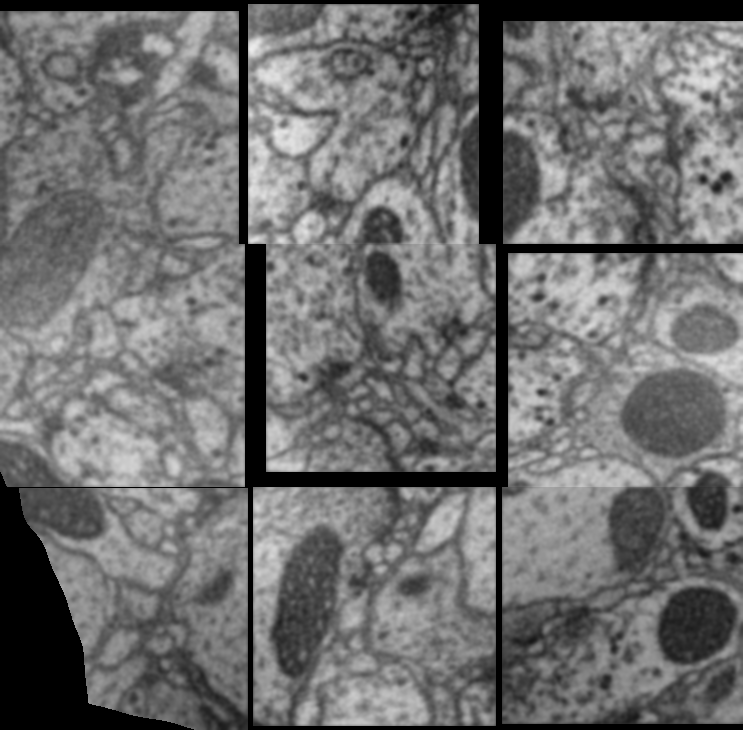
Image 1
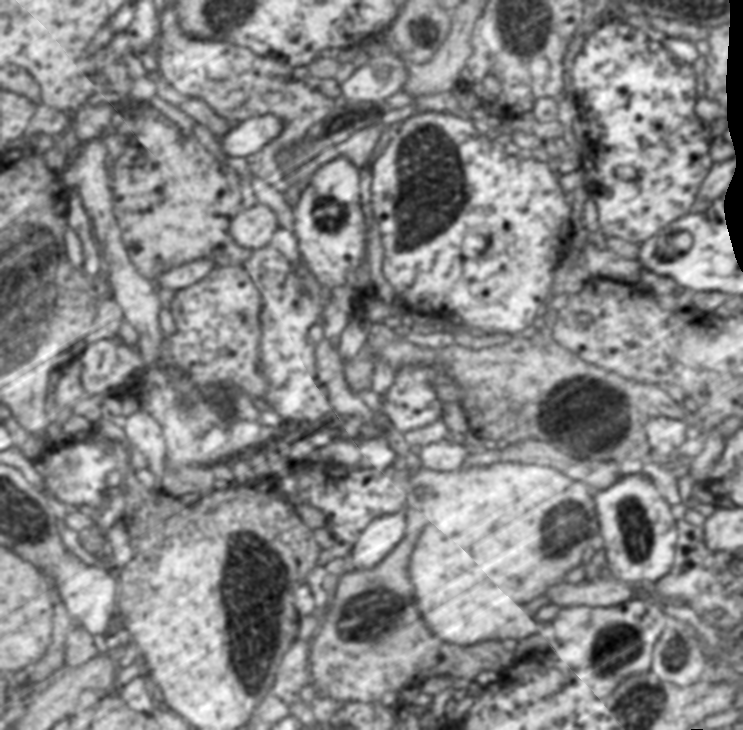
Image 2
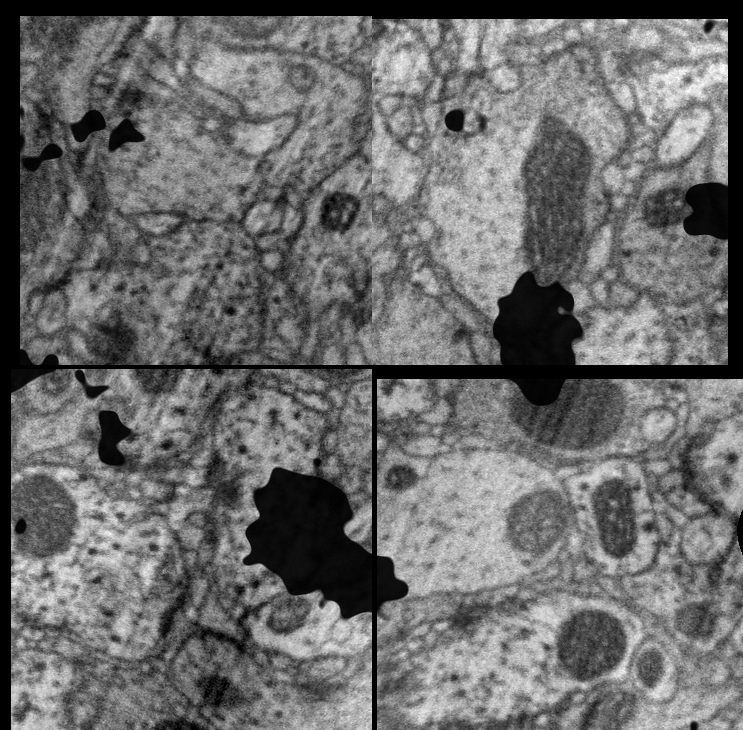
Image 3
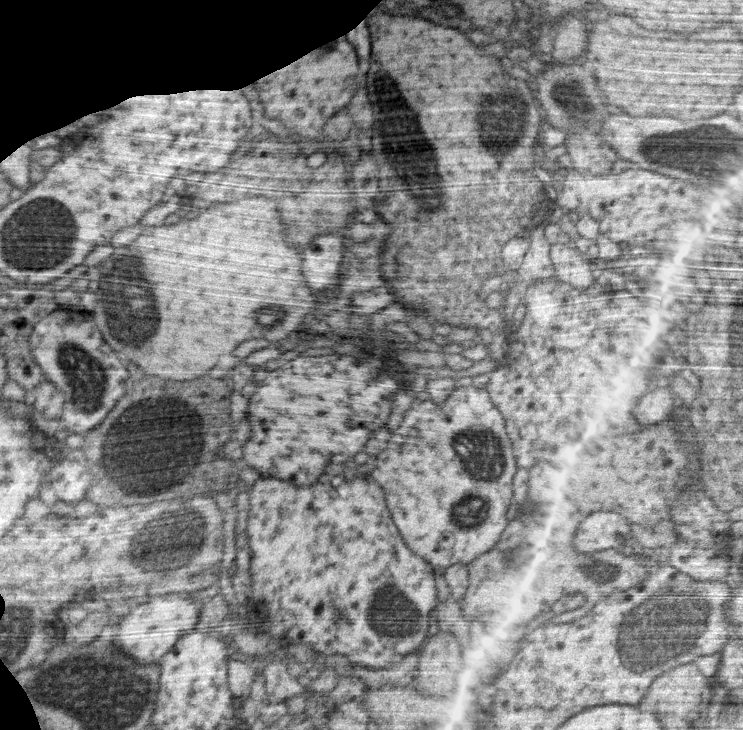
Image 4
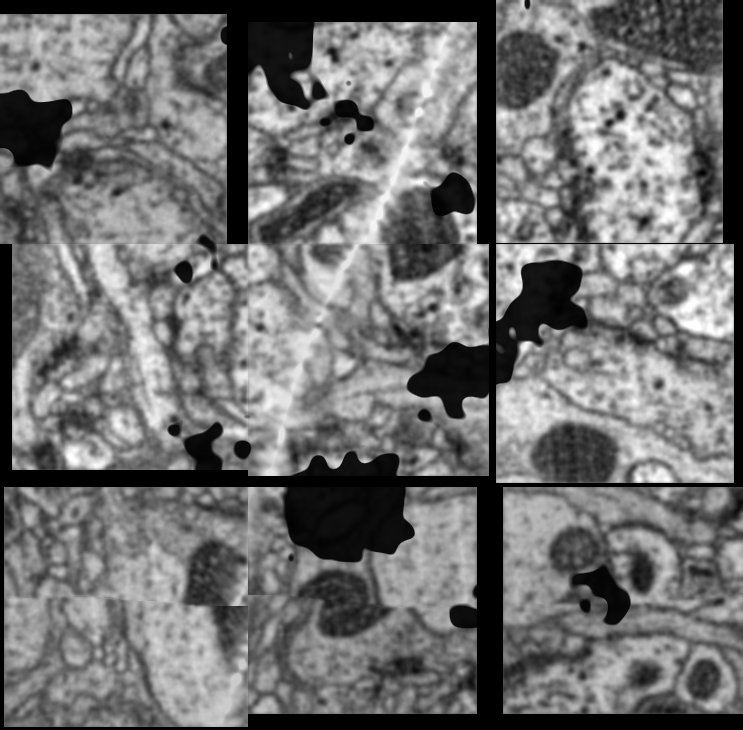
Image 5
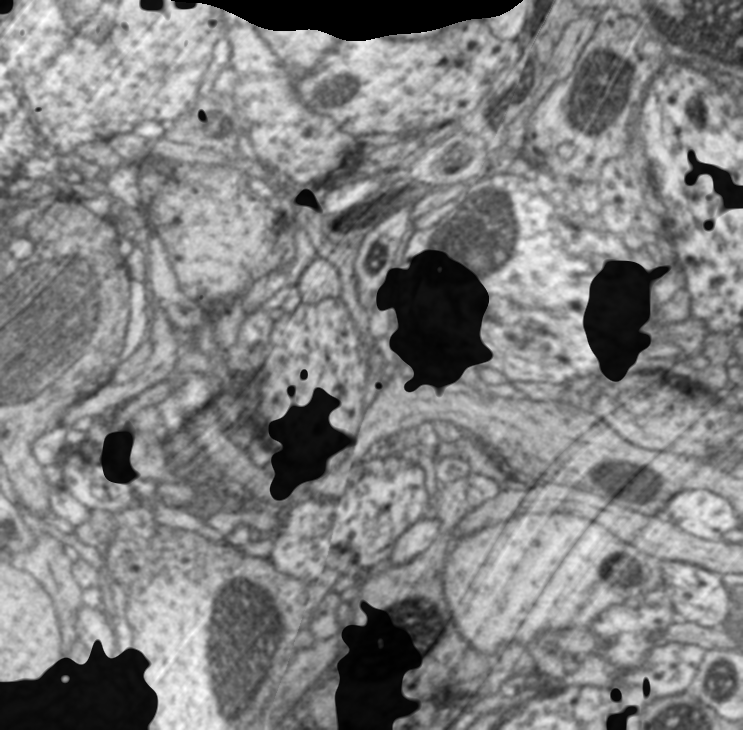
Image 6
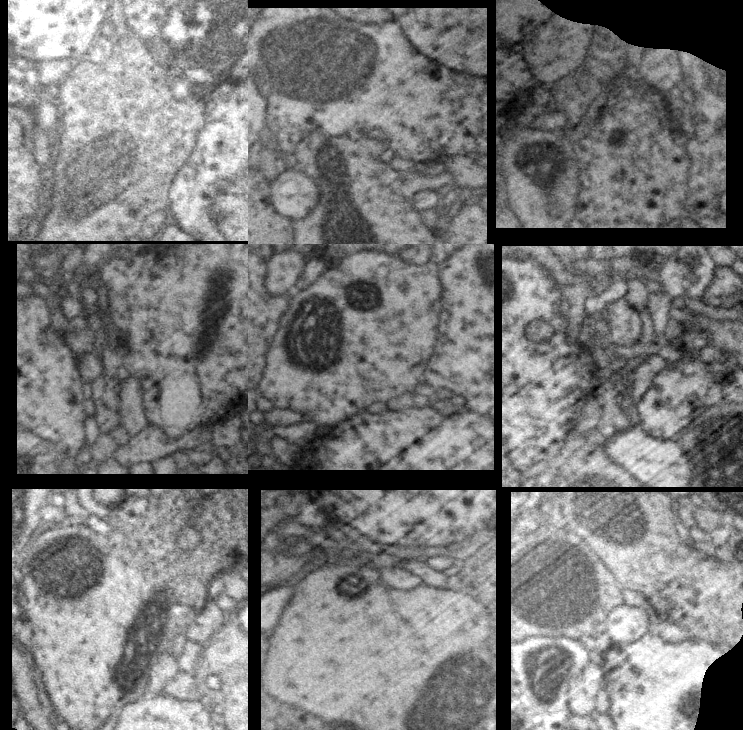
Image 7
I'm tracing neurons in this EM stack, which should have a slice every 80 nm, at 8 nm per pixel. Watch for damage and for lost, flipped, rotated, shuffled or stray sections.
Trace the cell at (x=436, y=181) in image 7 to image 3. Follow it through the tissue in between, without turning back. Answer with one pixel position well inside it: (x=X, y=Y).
(x=323, y=143)

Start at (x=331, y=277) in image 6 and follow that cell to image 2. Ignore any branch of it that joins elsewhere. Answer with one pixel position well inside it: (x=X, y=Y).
(x=255, y=228)

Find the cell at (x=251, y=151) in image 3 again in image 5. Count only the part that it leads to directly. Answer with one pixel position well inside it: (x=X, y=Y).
(x=256, y=201)

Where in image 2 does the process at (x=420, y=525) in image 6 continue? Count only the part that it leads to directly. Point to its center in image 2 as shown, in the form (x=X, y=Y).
(x=381, y=536)

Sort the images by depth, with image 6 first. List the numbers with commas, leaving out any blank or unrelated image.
6, 5, 2, 3, 1, 4, 7

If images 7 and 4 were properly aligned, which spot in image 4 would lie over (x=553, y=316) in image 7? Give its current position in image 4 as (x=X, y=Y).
(x=333, y=633)

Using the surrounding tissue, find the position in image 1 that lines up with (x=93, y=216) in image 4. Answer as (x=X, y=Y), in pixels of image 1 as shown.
(x=636, y=630)

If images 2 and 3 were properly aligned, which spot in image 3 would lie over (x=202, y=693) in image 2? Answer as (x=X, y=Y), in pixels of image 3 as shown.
(x=492, y=276)

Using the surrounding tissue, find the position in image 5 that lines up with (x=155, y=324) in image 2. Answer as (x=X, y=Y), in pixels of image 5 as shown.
(x=143, y=325)

